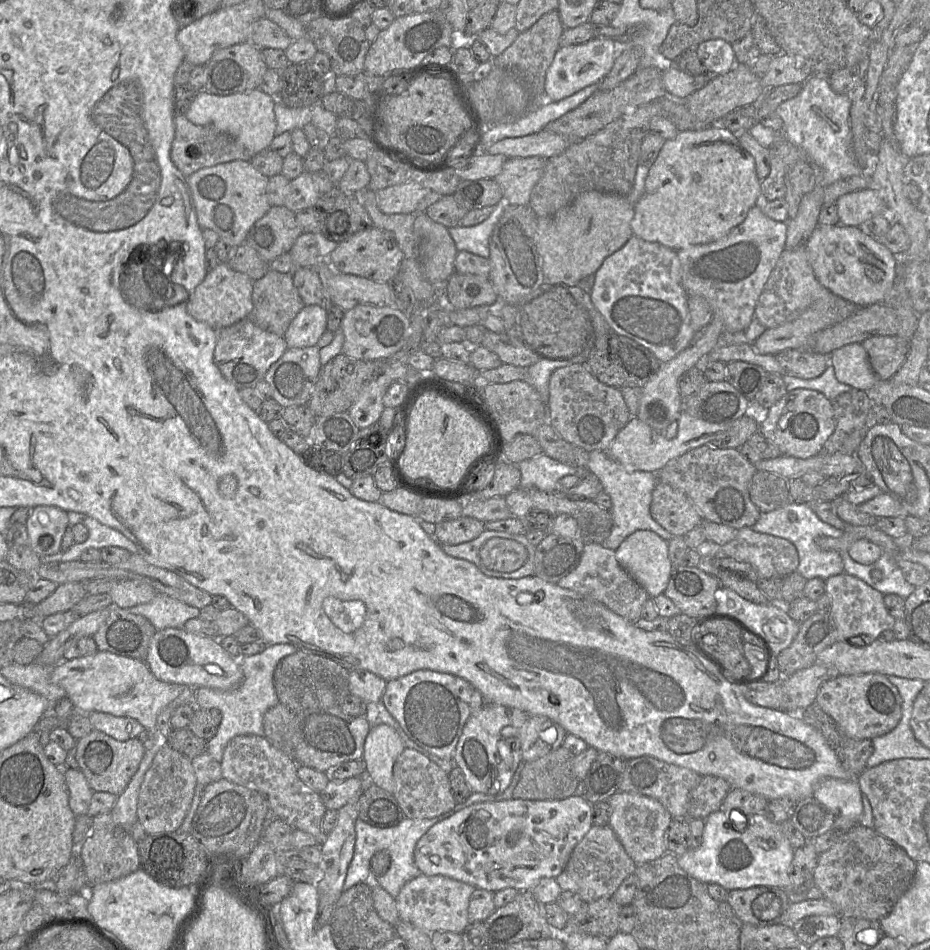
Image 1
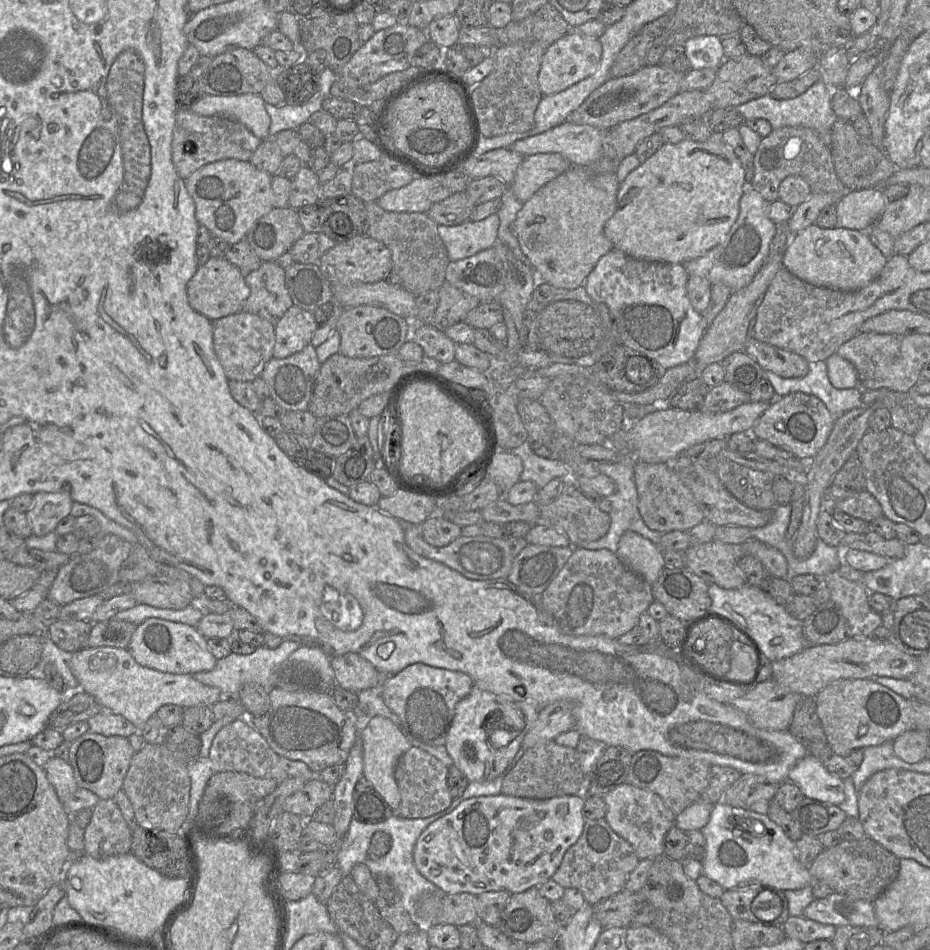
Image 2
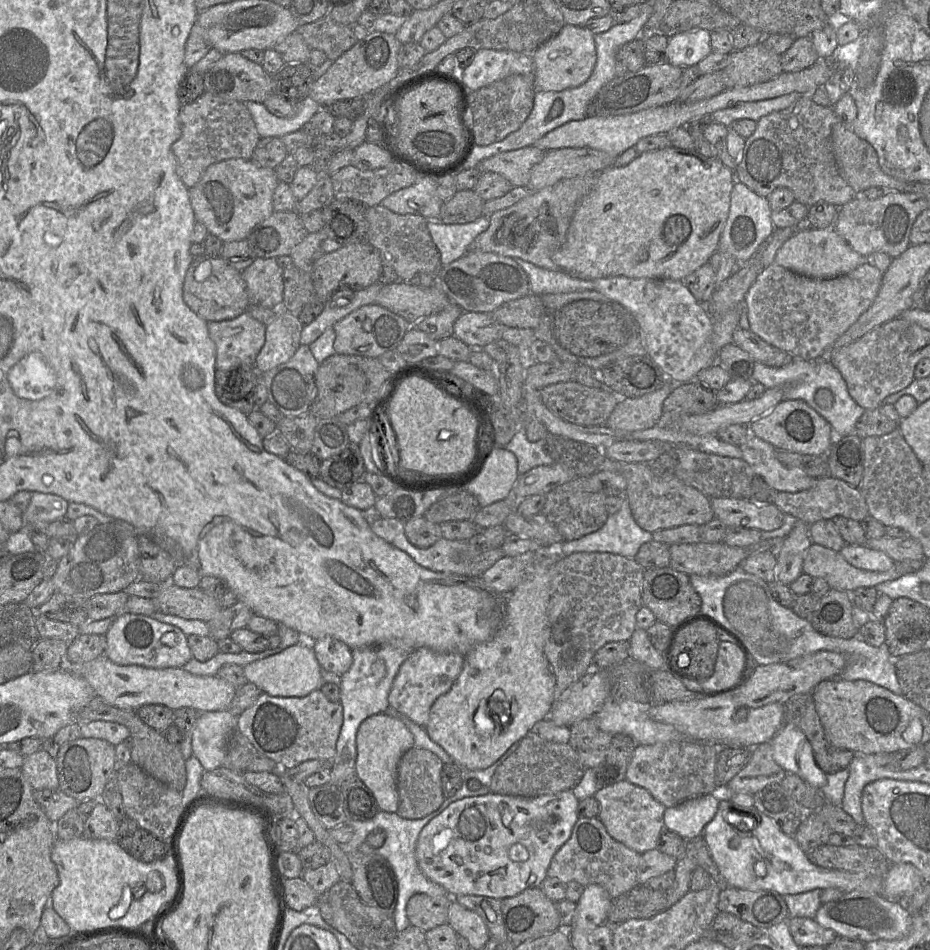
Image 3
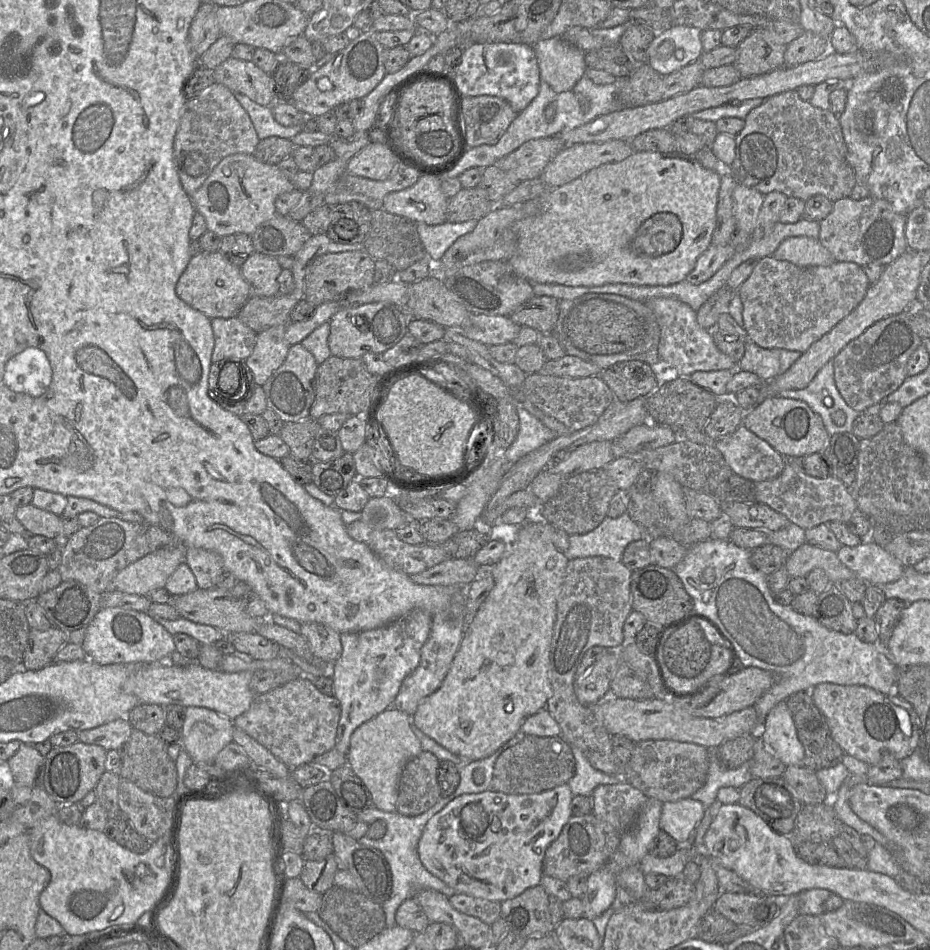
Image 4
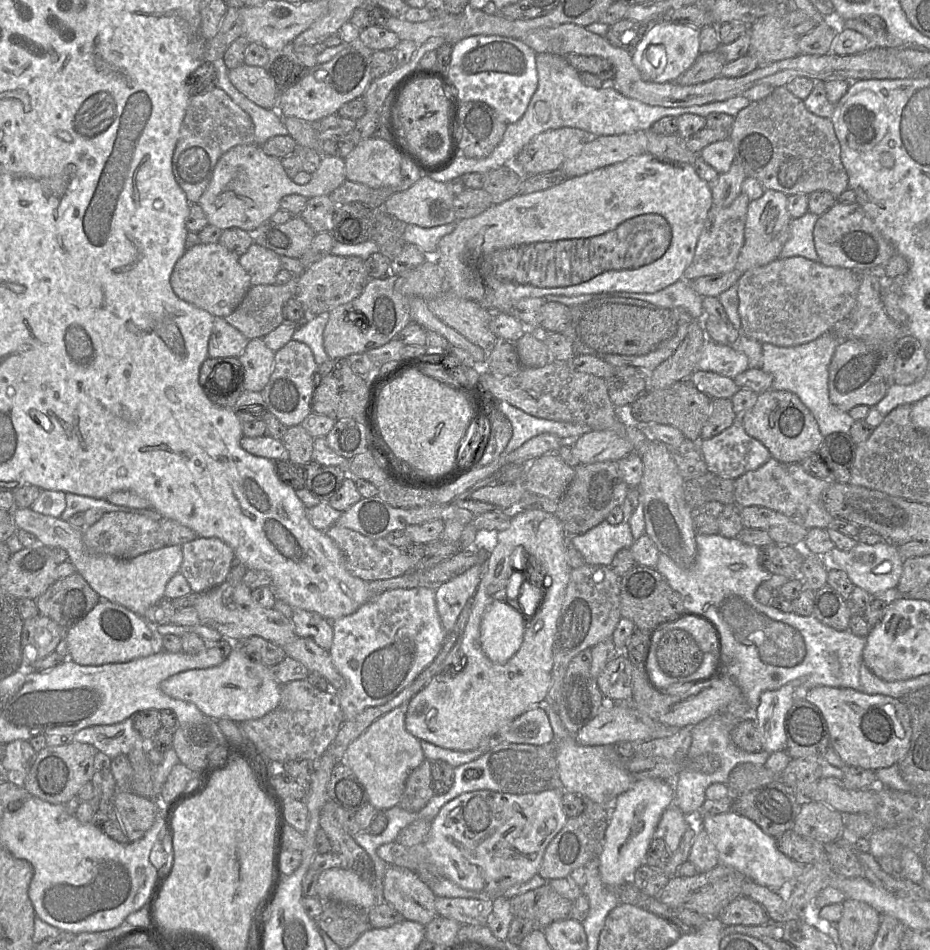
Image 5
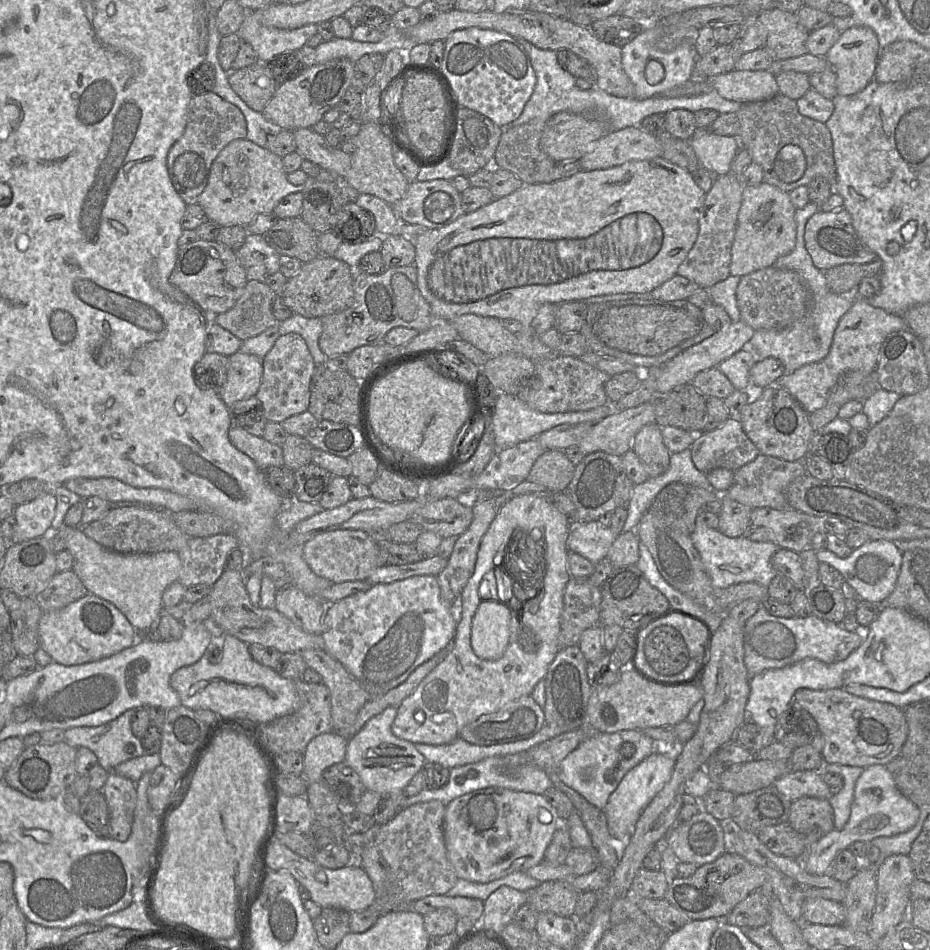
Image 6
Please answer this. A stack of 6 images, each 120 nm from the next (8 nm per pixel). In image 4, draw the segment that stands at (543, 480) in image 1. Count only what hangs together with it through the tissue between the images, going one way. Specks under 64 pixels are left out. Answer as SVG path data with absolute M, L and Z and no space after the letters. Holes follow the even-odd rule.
M522 406L517 407L517 413L519 417L519 430L515 440L508 448L506 448L501 453L495 453L495 454L501 454L504 458L506 458L507 461L512 463L512 466L516 462L518 462L522 457L524 457L526 454L536 450L543 444L554 439L556 436L560 436L560 435L556 435L555 432L553 432L551 429L546 427L538 418L533 416Z

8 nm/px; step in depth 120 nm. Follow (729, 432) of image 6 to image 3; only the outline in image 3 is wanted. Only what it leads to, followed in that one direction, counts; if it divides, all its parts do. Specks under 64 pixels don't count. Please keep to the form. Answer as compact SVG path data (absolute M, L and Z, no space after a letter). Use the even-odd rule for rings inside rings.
M750 429L747 440L739 447L741 459L777 492L801 492L812 488L816 483L815 478L801 470L783 465L776 457L776 449L754 436Z

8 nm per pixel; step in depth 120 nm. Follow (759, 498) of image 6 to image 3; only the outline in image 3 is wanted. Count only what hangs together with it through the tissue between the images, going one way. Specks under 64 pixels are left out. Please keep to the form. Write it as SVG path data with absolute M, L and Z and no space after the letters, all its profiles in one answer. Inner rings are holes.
M830 476L816 479L815 485L808 490L796 493L777 492L773 504L784 514L791 515L809 526L820 520L832 520L837 516L859 522L869 516L866 501L859 489Z

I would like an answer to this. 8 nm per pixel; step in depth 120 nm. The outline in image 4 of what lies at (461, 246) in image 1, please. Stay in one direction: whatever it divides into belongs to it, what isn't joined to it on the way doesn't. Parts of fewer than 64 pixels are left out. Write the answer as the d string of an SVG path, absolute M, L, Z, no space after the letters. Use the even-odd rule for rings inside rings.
M476 220L461 223L446 221L440 225L427 225L424 222L416 222L416 226L426 255L435 264L440 262L445 252L458 238L472 232L477 223Z

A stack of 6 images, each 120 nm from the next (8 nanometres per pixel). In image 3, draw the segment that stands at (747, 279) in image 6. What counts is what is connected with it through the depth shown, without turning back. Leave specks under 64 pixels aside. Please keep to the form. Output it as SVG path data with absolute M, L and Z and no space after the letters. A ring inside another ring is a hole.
M772 263L759 273L744 297L749 330L794 358L819 359L870 307L883 273L864 263L845 275L817 279Z

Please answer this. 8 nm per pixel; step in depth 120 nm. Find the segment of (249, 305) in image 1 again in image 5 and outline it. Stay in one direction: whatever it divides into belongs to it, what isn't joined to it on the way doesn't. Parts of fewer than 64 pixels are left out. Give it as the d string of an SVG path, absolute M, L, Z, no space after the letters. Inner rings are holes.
M219 242L200 243L185 251L173 268L170 284L180 299L206 310L214 317L230 315L251 287L250 276L239 263L239 256Z

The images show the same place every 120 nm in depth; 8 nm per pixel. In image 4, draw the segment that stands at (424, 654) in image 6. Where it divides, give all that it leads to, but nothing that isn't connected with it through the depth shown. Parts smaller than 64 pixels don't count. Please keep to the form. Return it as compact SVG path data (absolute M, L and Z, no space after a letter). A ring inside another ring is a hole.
M413 610L382 627L355 633L340 633L341 656L329 667L334 696L341 704L335 748L347 755L351 736L363 723L393 706L404 679L420 663L421 648L427 641L433 615Z

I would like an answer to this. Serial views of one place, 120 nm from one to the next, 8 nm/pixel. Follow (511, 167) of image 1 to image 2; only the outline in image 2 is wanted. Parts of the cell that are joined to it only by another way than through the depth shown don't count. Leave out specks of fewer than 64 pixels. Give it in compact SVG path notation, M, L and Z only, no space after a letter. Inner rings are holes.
M558 153L526 156L509 188L521 203L525 203L543 186L571 167L571 162Z

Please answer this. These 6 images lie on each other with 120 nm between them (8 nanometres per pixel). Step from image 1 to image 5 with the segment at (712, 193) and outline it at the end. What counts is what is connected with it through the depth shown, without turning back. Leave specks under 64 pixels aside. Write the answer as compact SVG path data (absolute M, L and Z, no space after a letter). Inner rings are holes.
M643 153L581 176L566 178L563 182L545 190L517 194L499 204L493 204L475 217L458 220L455 229L439 241L433 258L445 273L446 294L473 300L492 312L509 313L509 309L517 301L529 297L578 296L617 291L654 293L683 278L685 269L692 262L712 204L711 184L697 175L693 164L660 159L650 153Z

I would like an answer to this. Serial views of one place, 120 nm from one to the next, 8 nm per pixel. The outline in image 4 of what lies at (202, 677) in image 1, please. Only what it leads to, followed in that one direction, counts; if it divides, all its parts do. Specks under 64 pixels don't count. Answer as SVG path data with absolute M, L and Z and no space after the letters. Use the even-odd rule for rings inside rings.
M102 608L86 626L81 644L86 657L99 665L169 662L176 652L173 635L145 612Z

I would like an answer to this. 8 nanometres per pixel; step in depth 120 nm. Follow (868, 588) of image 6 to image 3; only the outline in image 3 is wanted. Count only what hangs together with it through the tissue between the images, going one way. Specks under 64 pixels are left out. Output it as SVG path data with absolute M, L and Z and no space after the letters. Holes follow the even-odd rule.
M846 544L839 553L850 565L862 570L886 572L895 565L885 553L865 545Z

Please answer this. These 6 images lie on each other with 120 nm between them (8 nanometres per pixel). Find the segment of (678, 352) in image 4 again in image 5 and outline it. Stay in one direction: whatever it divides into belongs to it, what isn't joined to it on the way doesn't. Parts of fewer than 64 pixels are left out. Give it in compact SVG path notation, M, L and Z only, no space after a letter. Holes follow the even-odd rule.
M707 339L697 361L697 369L734 379L750 367L748 357L735 346L726 346Z

